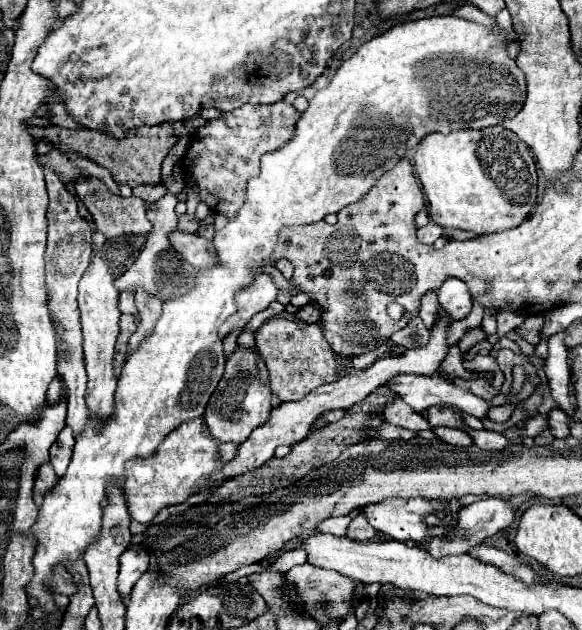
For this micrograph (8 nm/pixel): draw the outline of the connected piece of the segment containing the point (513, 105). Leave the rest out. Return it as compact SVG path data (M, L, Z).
M434 16L434 18L424 18L424 20L416 20L416 22L404 22L404 24L398 24L390 30L386 30L384 34L372 38L370 42L362 44L360 50L356 54L352 54L340 68L338 72L334 74L332 82L328 84L328 88L320 90L312 100L310 100L310 106L308 110L302 114L302 118L298 120L296 124L296 132L294 132L294 138L284 146L280 148L278 152L270 152L270 154L264 154L262 156L262 170L256 178L250 178L248 180L248 198L246 198L246 204L242 206L242 210L238 212L238 216L234 216L222 230L216 232L214 236L214 246L216 246L216 252L218 252L218 258L220 258L220 266L216 268L210 268L210 270L200 270L196 278L192 278L192 286L188 288L186 294L178 296L178 298L172 298L164 304L164 312L160 316L160 320L156 322L156 330L154 334L150 334L138 348L138 352L130 354L124 368L122 368L122 374L118 378L118 388L116 388L116 412L112 418L108 418L106 422L100 424L100 432L94 432L94 422L90 420L88 422L88 428L86 432L76 440L76 446L74 446L74 456L72 456L72 462L68 466L68 472L58 480L58 484L54 486L54 490L50 490L46 496L44 496L44 502L40 506L40 514L38 514L38 522L32 526L32 536L38 540L38 546L36 546L36 554L34 554L34 578L32 582L28 584L28 594L34 596L38 600L38 606L46 608L48 612L56 614L56 606L52 602L52 592L48 588L44 588L44 580L48 580L52 576L52 568L56 564L60 564L62 560L78 560L84 550L88 548L88 544L94 542L96 534L100 532L100 526L102 526L102 500L106 498L106 484L108 482L124 482L124 464L130 460L130 458L148 458L154 454L156 446L166 438L168 432L172 432L174 428L178 428L182 422L186 420L192 420L192 418L198 418L204 414L204 408L212 396L212 392L216 390L222 374L224 374L224 364L226 364L226 358L224 358L224 352L222 352L222 340L218 338L218 328L222 326L222 322L236 312L236 304L234 304L234 296L244 290L246 286L252 284L252 280L256 278L256 274L252 270L264 266L266 262L270 262L270 256L272 256L272 250L276 246L276 240L278 240L278 232L286 226L296 226L296 224L312 224L312 222L318 222L322 220L326 214L338 214L344 206L352 204L352 202L358 202L374 184L376 180L392 170L398 160L402 160L404 156L412 154L416 150L416 146L420 144L420 140L430 134L430 132L442 132L442 134L448 134L452 130L462 130L462 128L488 128L488 126L494 126L494 124L502 124L504 120L508 118L514 118L520 108L524 106L524 100L526 100L526 82L524 82L524 74L522 70L516 66L516 62L508 56L508 50L506 50L506 34L500 26L496 26L494 30L488 30L480 24L474 24L470 20L462 20L462 18L456 18L456 16Z

